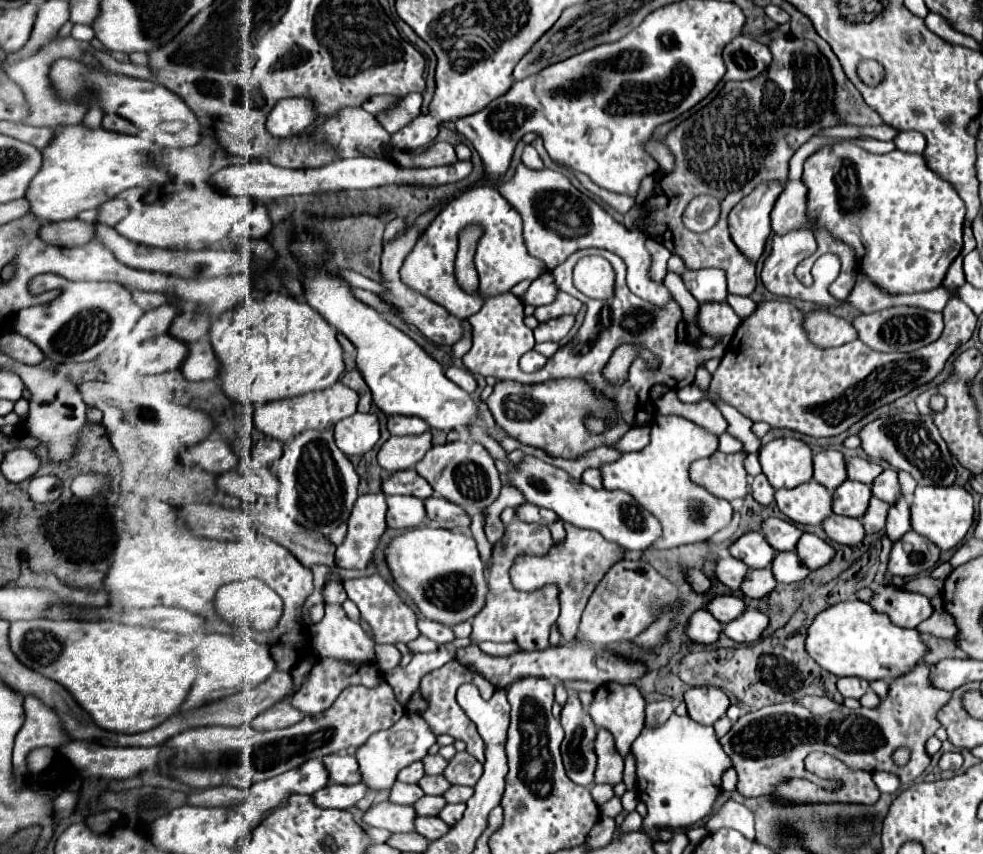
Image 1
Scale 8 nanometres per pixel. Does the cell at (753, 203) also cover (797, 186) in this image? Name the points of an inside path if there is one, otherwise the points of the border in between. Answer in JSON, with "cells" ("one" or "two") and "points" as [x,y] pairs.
{"cells":"two","points":[[773,233],[771,229],[771,213],[775,208],[776,202],[779,200],[780,194],[784,191],[786,182]]}

